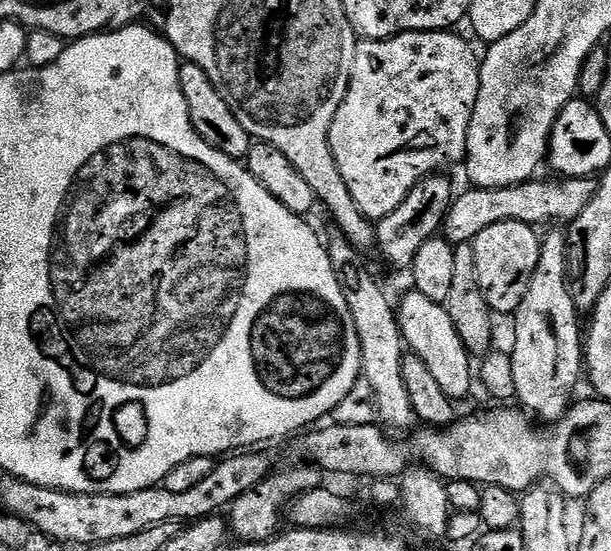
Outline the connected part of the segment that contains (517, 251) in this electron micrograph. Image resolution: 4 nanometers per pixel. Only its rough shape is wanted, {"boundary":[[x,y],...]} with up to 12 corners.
{"boundary":[[504,221],[472,241],[494,314],[517,312],[542,238]]}

